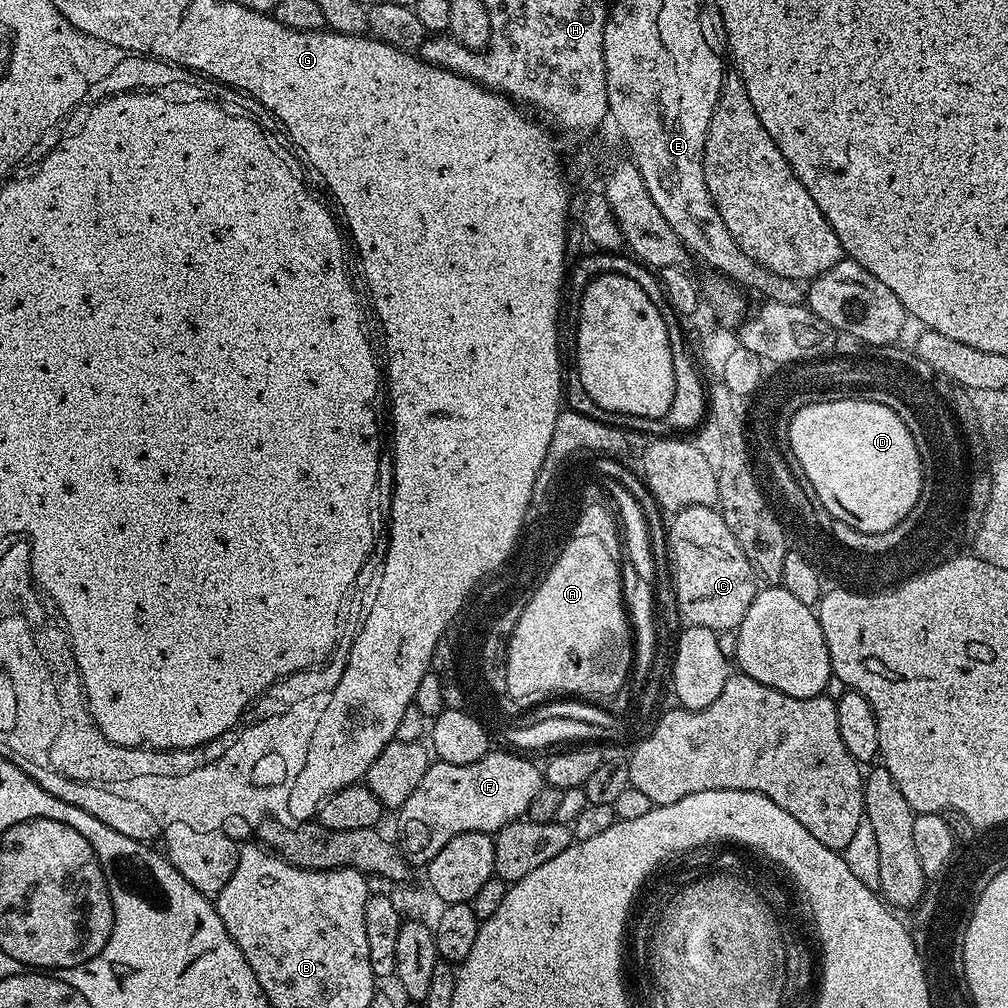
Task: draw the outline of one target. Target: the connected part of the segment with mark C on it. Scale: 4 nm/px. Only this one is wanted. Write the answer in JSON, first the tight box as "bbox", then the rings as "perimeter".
{"bbox":[668,506,758,633],"perimeter":[[[690,506],[689,508],[681,508],[679,512],[675,513],[668,524],[668,556],[672,560],[672,584],[676,587],[676,597],[678,598],[681,617],[689,625],[697,628],[709,628],[715,633],[739,628],[742,618],[746,618],[746,610],[750,610],[750,602],[754,602],[756,597],[758,577],[755,570],[750,566],[746,554],[742,554],[742,546],[738,546],[734,534],[730,534],[730,526],[726,526],[726,522],[720,517],[719,511],[712,506]]]}

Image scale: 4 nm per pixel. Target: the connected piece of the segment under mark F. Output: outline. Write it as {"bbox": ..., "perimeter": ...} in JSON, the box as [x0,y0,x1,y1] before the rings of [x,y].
{"bbox":[398,750,542,866],"perimeter":[[[490,750],[478,762],[469,764],[429,763],[422,782],[398,809],[400,840],[398,847],[409,865],[427,866],[454,838],[463,832],[495,834],[527,813],[534,794],[542,787],[542,772],[524,754],[512,750]]]}

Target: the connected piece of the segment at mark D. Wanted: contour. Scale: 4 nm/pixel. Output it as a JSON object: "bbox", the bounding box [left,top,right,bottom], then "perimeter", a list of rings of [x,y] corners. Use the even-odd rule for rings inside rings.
{"bbox":[788,398,924,532],"perimeter":[[[855,398],[806,405],[792,415],[788,446],[800,464],[800,471],[806,474],[810,486],[814,486],[818,503],[854,530],[889,532],[914,510],[914,502],[918,502],[924,481],[918,446],[914,446],[914,438],[906,430],[906,422],[890,406]]]}

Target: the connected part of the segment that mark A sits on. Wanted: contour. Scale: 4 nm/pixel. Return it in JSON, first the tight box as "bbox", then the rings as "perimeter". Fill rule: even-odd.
{"bbox":[506,508,633,700],"perimeter":[[[591,508],[587,514],[583,515],[580,527],[575,527],[570,531],[570,535],[564,543],[564,548],[560,556],[552,564],[552,568],[545,574],[544,579],[535,588],[532,597],[518,622],[514,626],[512,636],[508,639],[508,661],[506,662],[506,693],[507,699],[528,700],[531,696],[544,698],[547,692],[558,692],[554,694],[571,694],[576,698],[596,698],[592,696],[612,696],[615,692],[620,692],[624,688],[624,683],[628,684],[633,666],[633,630],[630,627],[629,615],[625,607],[625,589],[620,588],[620,558],[622,562],[622,540],[618,535],[617,522],[609,521],[609,514],[601,511],[601,508]]]}

